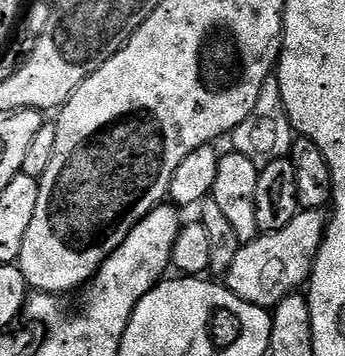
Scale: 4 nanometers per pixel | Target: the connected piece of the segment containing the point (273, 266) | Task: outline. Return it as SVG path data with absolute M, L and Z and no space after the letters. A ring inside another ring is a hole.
M300 210L283 229L258 234L235 253L235 261L231 261L231 269L223 277L224 286L235 293L242 304L266 309L277 307L288 295L300 292L308 284L313 262L325 239L326 226L324 210Z

